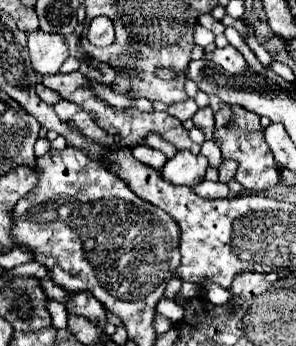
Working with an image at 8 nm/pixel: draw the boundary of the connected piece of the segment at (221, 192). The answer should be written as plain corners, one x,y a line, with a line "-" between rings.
207,180
197,184
197,188
193,188
193,192
197,196
209,198
209,200
217,200
217,198
227,198
229,196
227,184
223,184
223,182
207,182

